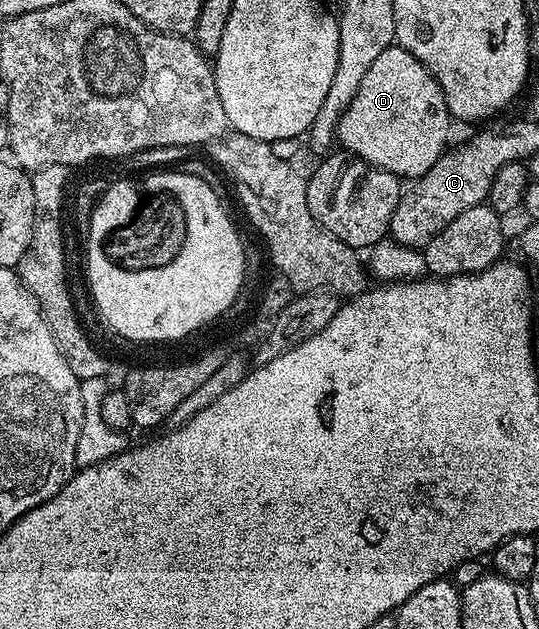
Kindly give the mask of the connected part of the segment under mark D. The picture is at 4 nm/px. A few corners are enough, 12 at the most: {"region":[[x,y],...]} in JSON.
{"region":[[384,48],[338,121],[345,153],[422,178],[448,149],[440,84]]}

